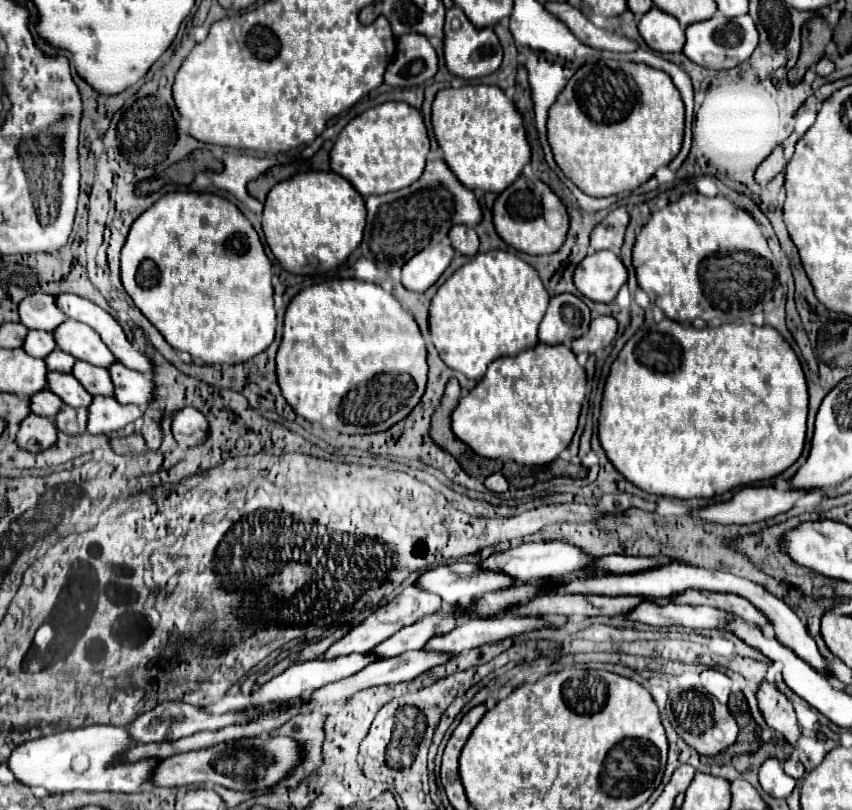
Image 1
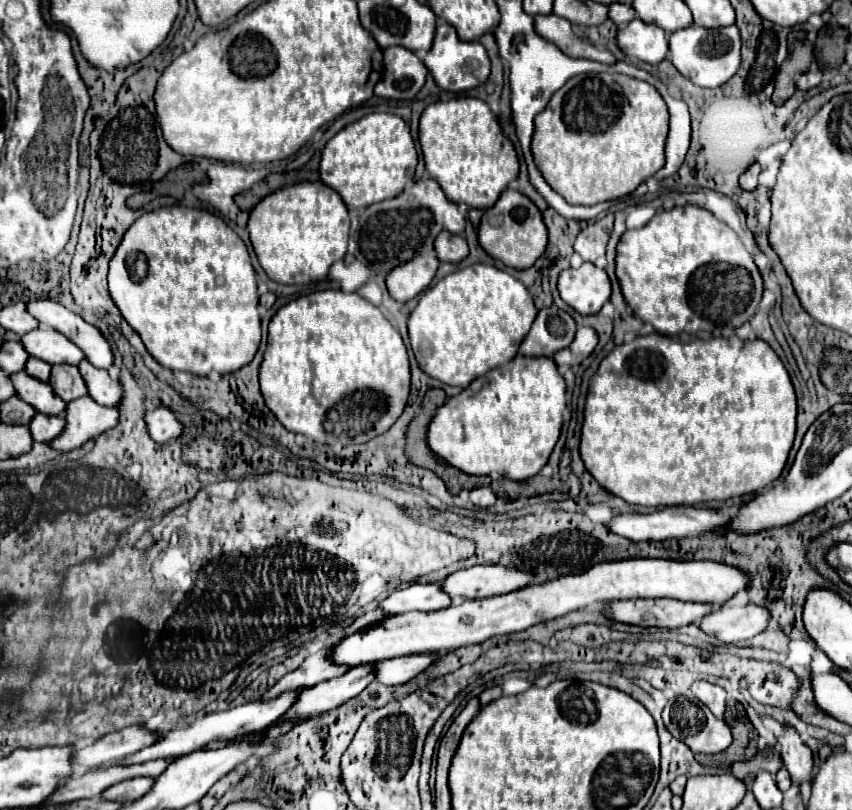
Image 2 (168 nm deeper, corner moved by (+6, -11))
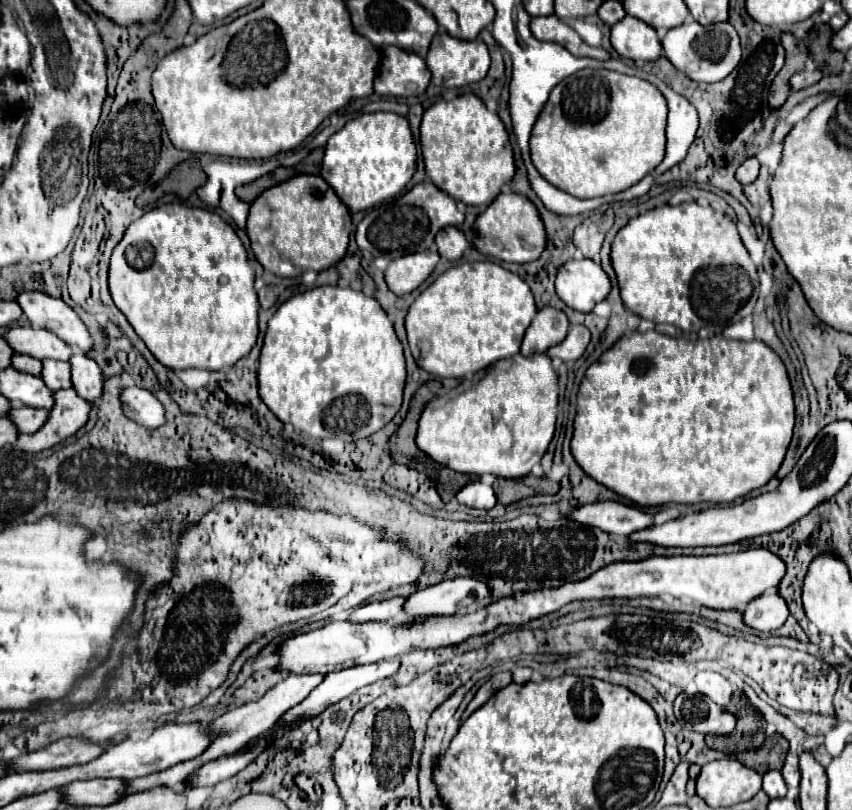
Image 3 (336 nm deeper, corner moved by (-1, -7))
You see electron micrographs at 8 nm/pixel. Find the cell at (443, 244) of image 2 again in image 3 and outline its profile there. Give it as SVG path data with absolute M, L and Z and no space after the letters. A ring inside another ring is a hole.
M445 227L443 231L439 231L439 235L435 237L435 243L437 243L439 255L449 261L461 259L465 249L469 249L469 241L465 233L457 227Z

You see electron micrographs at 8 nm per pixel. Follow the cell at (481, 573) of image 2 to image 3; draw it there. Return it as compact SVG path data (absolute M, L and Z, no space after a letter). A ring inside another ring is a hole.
M459 577L445 579L437 585L415 591L407 603L405 611L411 617L421 615L451 615L451 613L467 613L471 609L481 607L491 599L491 589L487 583L475 577Z

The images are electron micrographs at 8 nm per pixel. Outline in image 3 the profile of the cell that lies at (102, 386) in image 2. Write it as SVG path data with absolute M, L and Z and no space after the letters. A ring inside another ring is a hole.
M75 353L69 363L71 363L71 377L75 391L83 399L97 403L103 395L103 383L105 383L101 367L83 353Z

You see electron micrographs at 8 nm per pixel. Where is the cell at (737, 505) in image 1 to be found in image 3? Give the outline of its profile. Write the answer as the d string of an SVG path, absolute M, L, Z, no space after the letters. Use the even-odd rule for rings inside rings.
M619 501L583 505L571 513L571 519L589 527L599 527L611 535L621 535L621 537L631 535L631 531L639 531L643 527L653 525L653 517L649 513Z

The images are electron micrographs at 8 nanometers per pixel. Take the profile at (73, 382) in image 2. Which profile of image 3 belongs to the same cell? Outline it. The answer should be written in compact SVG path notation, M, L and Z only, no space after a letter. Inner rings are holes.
M45 359L43 361L43 373L41 373L45 385L53 391L59 389L73 389L71 387L71 367L69 363L63 361L53 361L53 359Z

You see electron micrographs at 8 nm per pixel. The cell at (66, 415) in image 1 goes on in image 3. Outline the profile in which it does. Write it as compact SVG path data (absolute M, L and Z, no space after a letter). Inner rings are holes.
M13 405L13 409L9 413L21 433L35 433L35 431L39 431L39 427L43 427L43 423L47 423L47 409Z

